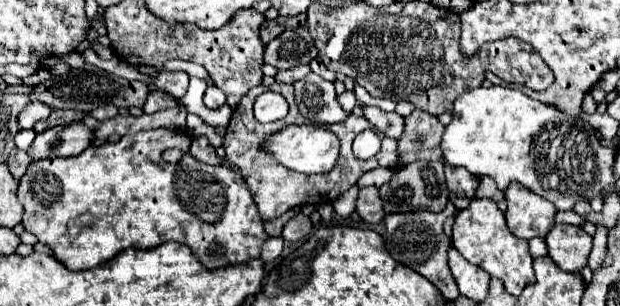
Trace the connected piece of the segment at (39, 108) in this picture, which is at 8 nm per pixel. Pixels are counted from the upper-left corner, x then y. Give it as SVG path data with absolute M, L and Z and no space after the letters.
M39 100L27 104L23 110L21 110L21 116L19 116L19 124L21 128L33 128L35 122L39 120L47 120L47 116L51 114L51 108L47 104L41 104Z

